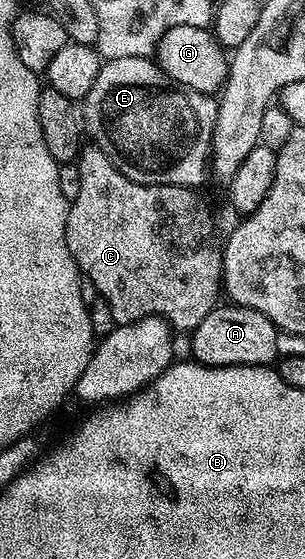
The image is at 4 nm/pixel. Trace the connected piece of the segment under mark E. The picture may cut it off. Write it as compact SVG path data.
M122 57L100 64L97 79L93 79L93 87L81 102L81 120L90 144L97 146L131 181L199 187L203 176L209 173L211 136L218 110L219 102L214 96L179 85L151 57Z

